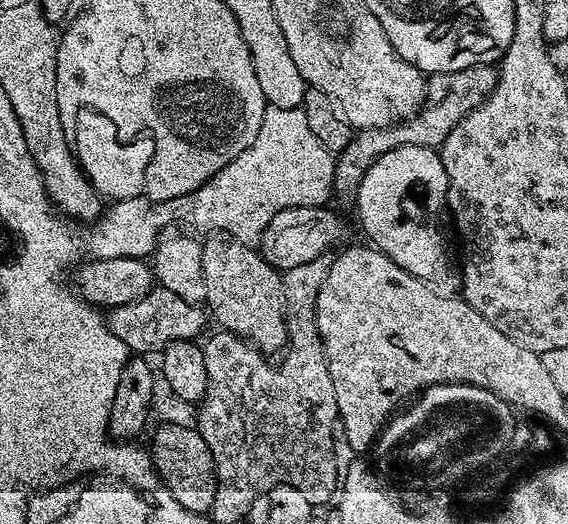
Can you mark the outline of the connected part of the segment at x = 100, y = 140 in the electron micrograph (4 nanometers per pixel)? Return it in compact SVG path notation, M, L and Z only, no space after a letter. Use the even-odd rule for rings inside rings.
M81 108L76 115L76 133L73 136L74 154L84 170L89 183L104 200L140 198L144 194L147 165L154 156L154 139L139 135L132 143L123 144L117 133L118 124L105 114L89 108Z

